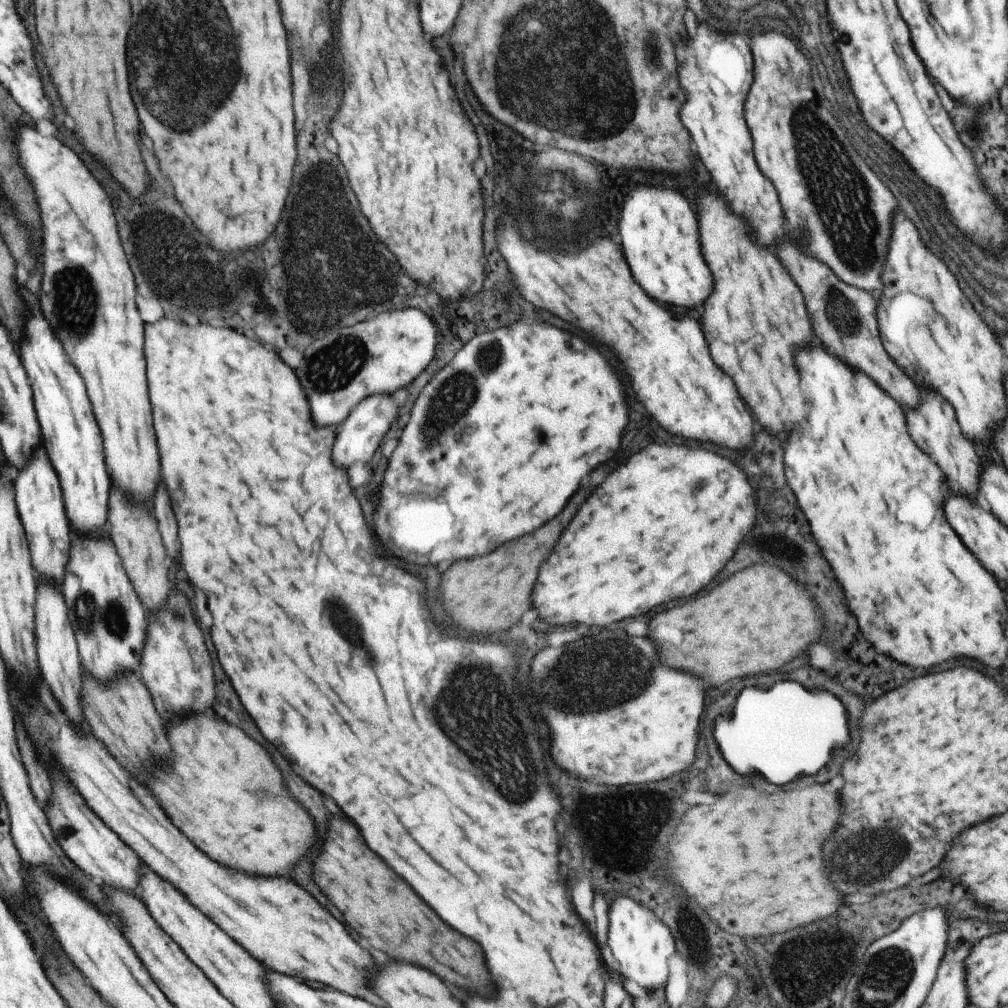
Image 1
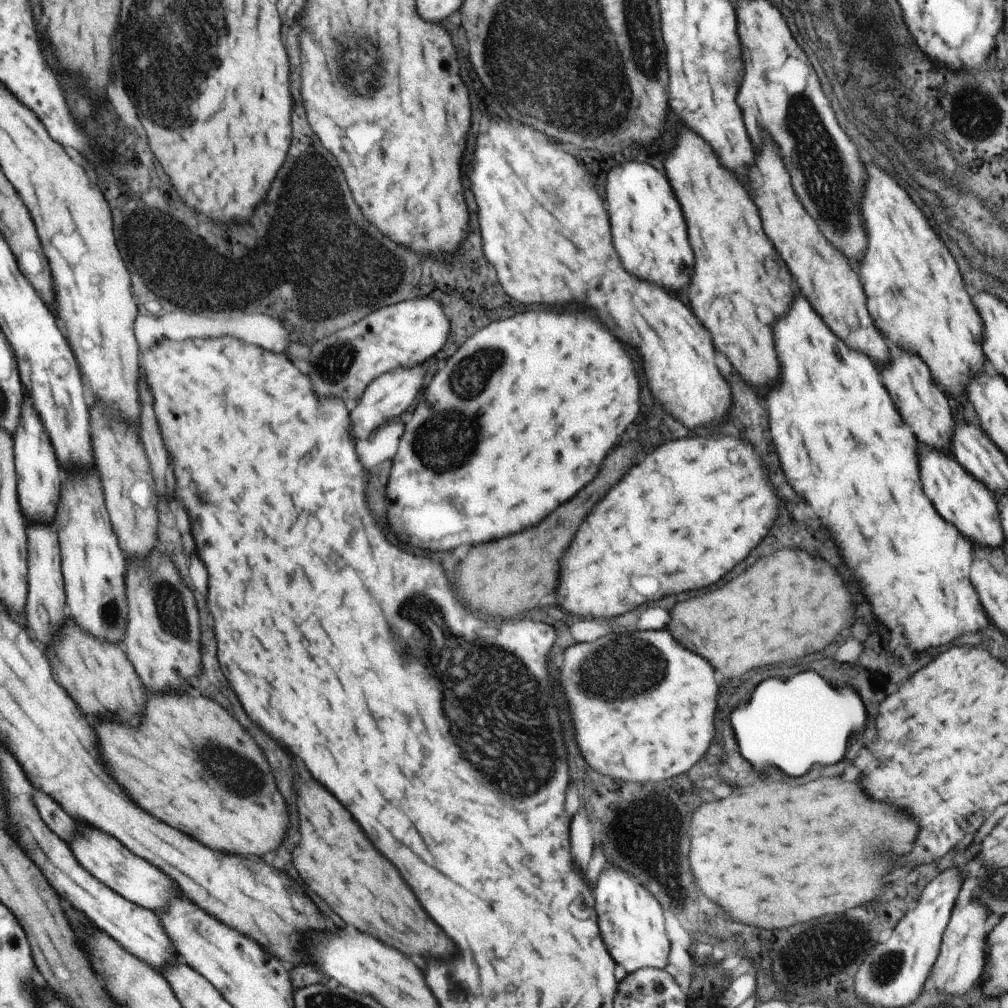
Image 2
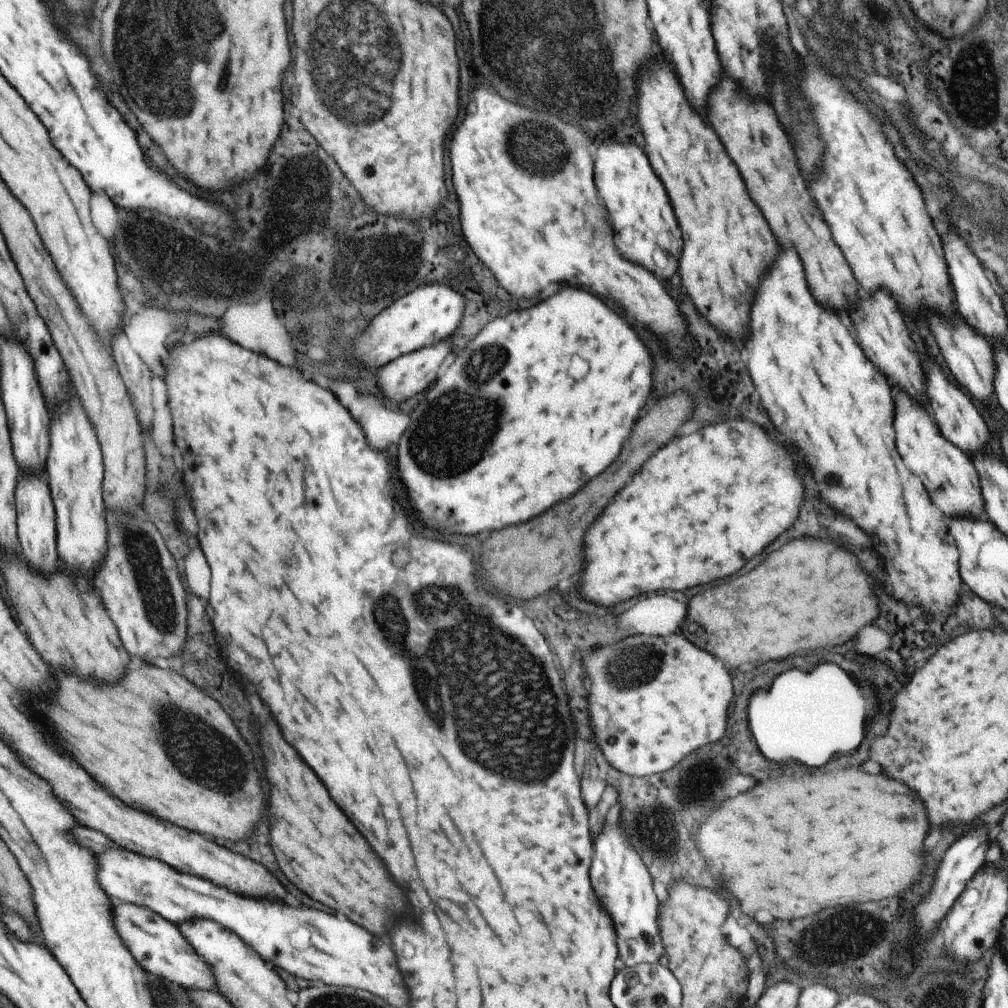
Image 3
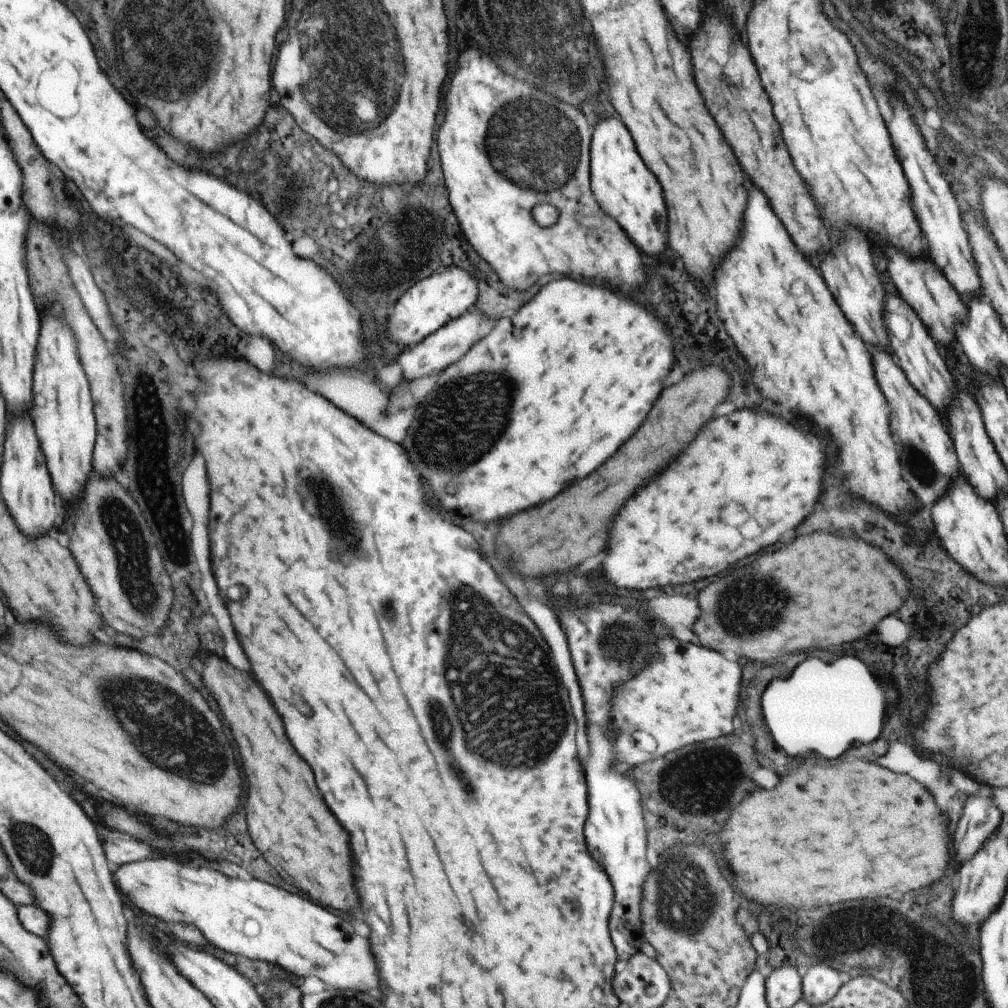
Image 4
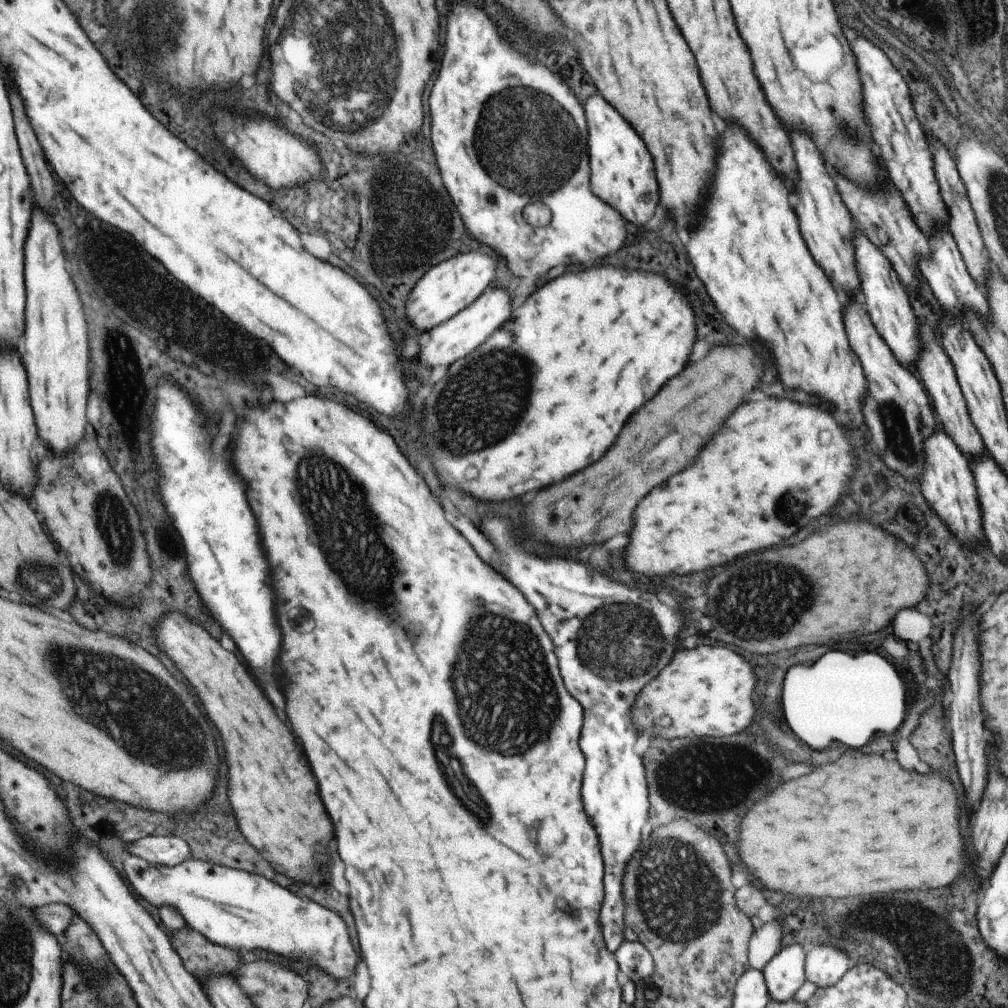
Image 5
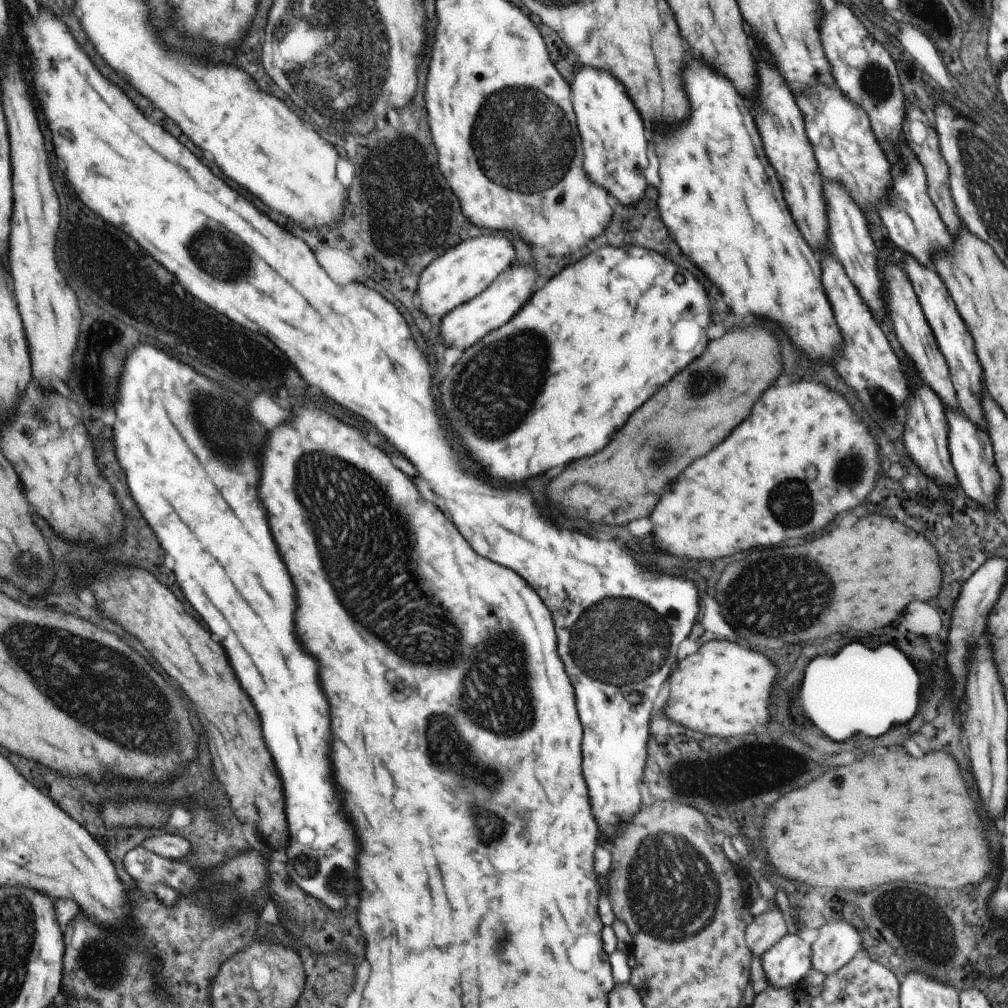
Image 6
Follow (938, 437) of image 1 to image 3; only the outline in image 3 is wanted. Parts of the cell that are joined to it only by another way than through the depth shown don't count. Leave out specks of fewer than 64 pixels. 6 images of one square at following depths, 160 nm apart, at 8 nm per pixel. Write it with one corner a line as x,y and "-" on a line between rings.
878,292
872,298
860,300
858,306
852,310
850,318
852,318
854,330
858,332
860,346
864,348
864,354
868,356
868,360
876,364
876,368
888,378
888,382
894,388
908,392
908,396
912,396
916,402
922,404
926,400
926,384
924,384
926,378
924,378
920,354
918,354
914,340
908,334
902,314
896,310
896,302
886,292

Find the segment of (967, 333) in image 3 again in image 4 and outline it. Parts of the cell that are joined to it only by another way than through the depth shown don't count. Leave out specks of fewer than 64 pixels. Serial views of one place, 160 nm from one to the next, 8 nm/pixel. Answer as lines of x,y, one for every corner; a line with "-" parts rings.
888,248
886,256
888,256
888,274
896,284
896,288
900,290
902,298
914,308
918,318
928,328
930,336
936,342
952,348
952,342
956,338
954,332
956,326
968,320
966,306
962,304
962,300
956,300
956,290
948,284
948,280
944,280
942,272
930,260
908,260
908,256
900,256
900,252
892,252
892,248

